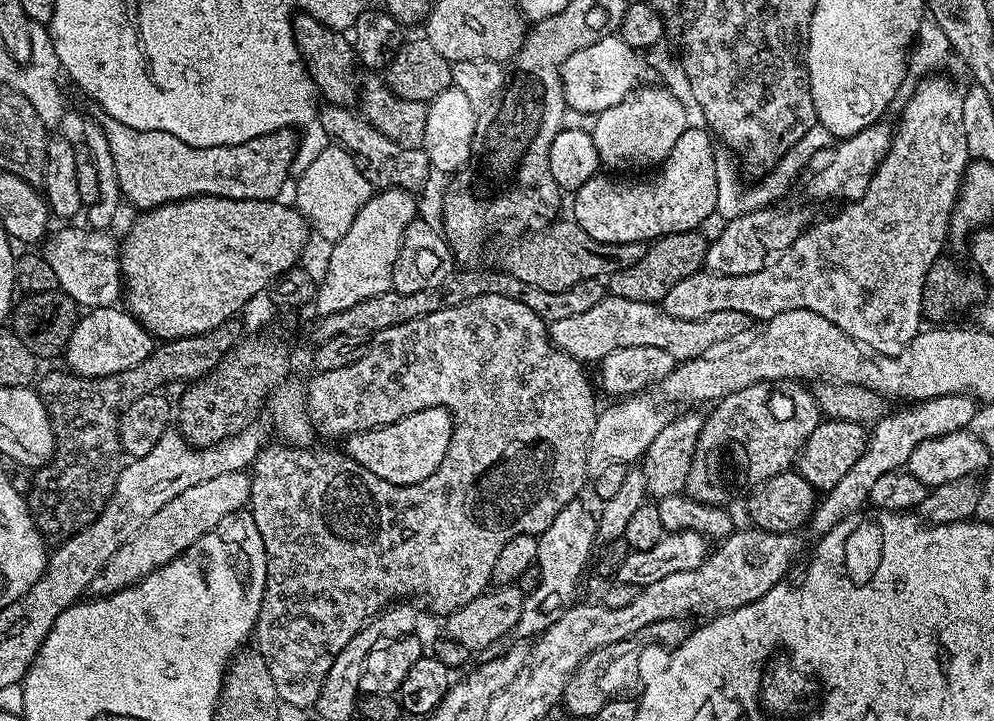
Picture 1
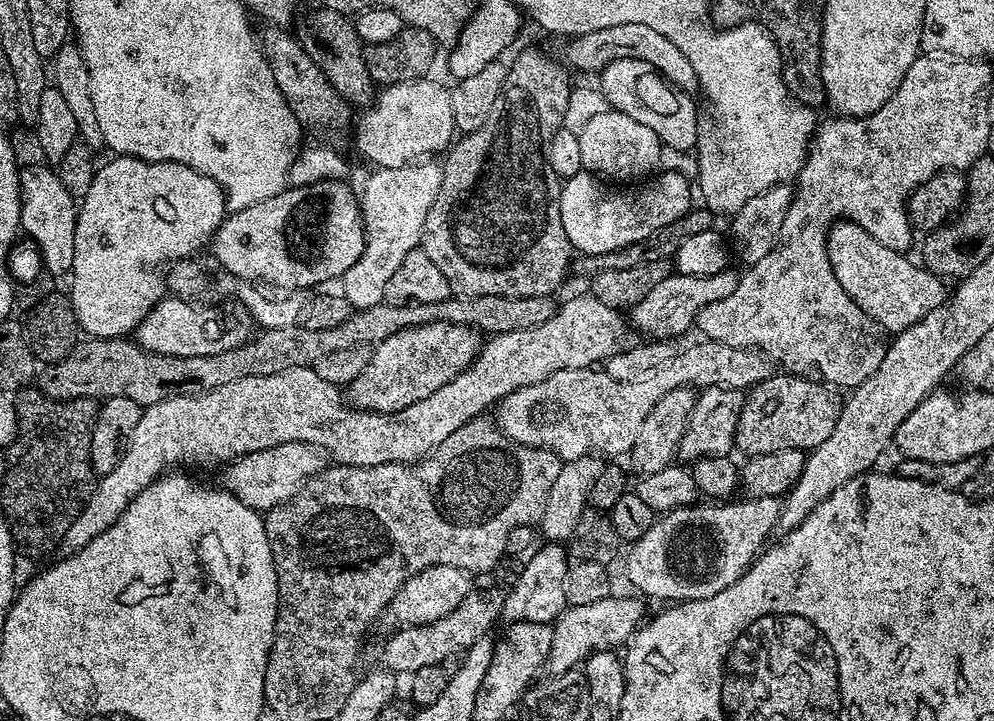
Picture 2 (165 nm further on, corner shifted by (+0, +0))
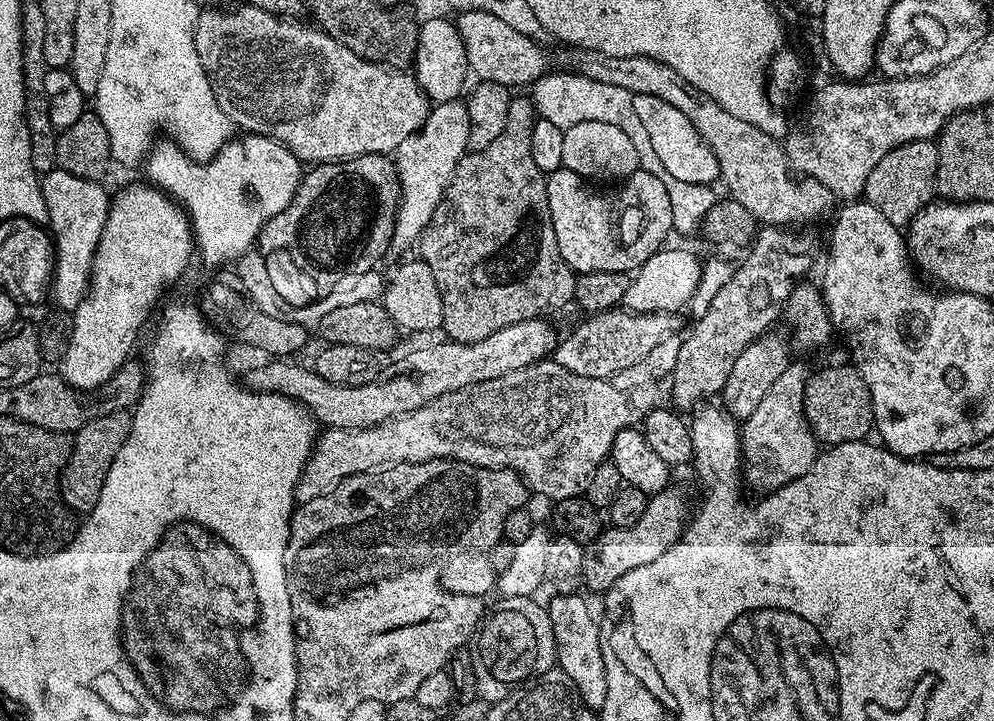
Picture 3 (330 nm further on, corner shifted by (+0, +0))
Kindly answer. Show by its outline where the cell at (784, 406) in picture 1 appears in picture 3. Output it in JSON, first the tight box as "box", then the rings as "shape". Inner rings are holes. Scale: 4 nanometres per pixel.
{"box":[804,362,876,446],"shape":[[[848,362],[832,364],[809,379],[804,391],[804,413],[817,441],[824,446],[868,440],[876,422],[870,390],[862,374]]]}

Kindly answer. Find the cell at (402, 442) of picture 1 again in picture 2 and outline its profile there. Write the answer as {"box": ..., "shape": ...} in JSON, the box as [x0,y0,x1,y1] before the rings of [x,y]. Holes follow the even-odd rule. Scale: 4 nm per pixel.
{"box":[62,294,629,553],"shape":[[[591,294],[572,296],[565,304],[557,307],[556,313],[542,326],[530,326],[526,330],[510,330],[495,333],[483,341],[476,359],[462,374],[458,374],[446,386],[438,386],[430,398],[422,398],[418,402],[408,404],[397,412],[373,412],[353,406],[346,399],[345,393],[339,387],[322,378],[318,378],[315,367],[282,370],[278,374],[266,374],[254,378],[238,378],[238,382],[229,382],[226,386],[218,386],[209,392],[195,391],[182,396],[171,396],[160,404],[147,405],[138,418],[138,426],[134,426],[131,438],[124,447],[122,458],[110,474],[100,476],[96,481],[96,489],[92,492],[88,504],[70,522],[70,530],[66,530],[62,541],[65,553],[77,552],[86,546],[102,530],[109,528],[130,506],[130,502],[142,490],[152,485],[153,480],[165,475],[164,464],[216,464],[219,460],[231,462],[237,456],[249,456],[252,452],[266,450],[270,446],[282,446],[282,442],[306,442],[313,444],[328,453],[337,465],[349,468],[373,468],[383,464],[415,464],[424,456],[429,456],[439,444],[446,442],[454,430],[466,426],[466,422],[477,419],[481,414],[500,403],[516,388],[534,386],[534,382],[542,382],[550,374],[558,370],[571,368],[591,368],[599,365],[616,352],[622,352],[629,347],[629,325],[619,311],[606,302],[598,302]]]}

